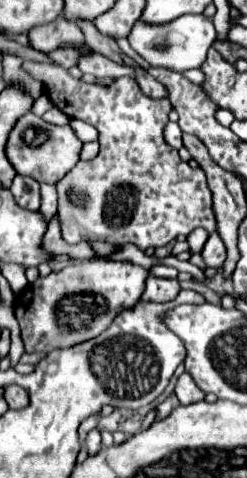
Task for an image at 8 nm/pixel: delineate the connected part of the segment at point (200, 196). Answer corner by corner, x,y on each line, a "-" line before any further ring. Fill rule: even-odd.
24,61
22,69
28,71
36,81
44,85
50,101
70,119
88,121
98,129
100,153
92,161
78,161
70,173
66,173
58,189
58,215
62,223
62,237
68,243
80,241
108,241
112,245
134,243
142,251
148,247
162,247
176,239
176,235
188,235
196,227
214,231
216,219
212,211
212,195
206,185
206,175
200,167
192,169
186,161
180,159
178,149
170,147
164,141
164,127
168,123
168,113
172,105
168,99
150,99
138,87
132,77
120,77
110,85
84,83
74,79
66,69
58,65

